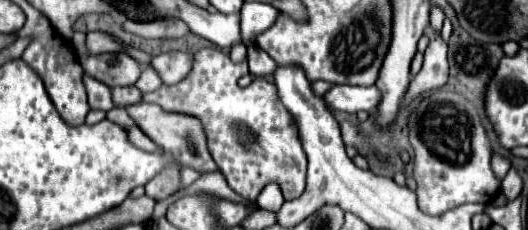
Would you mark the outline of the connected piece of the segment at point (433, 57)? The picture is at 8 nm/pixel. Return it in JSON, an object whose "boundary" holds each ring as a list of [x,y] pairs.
{"boundary":[[[427,28],[425,32],[431,42],[429,42],[429,48],[425,52],[425,62],[423,62],[423,68],[417,76],[413,76],[411,84],[409,84],[409,90],[405,94],[405,100],[403,100],[403,106],[409,106],[413,98],[417,98],[419,94],[423,92],[429,92],[429,90],[437,90],[441,86],[445,86],[447,82],[447,76],[449,76],[449,64],[447,64],[447,44],[441,40],[439,34],[435,34],[431,28]]]}

